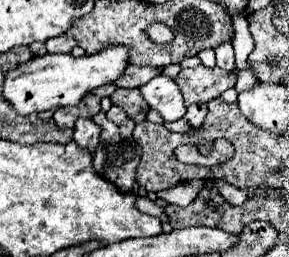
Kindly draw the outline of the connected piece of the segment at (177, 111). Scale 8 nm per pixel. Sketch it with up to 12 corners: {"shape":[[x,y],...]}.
{"shape":[[160,74],[138,90],[166,122],[186,114],[172,78]]}

